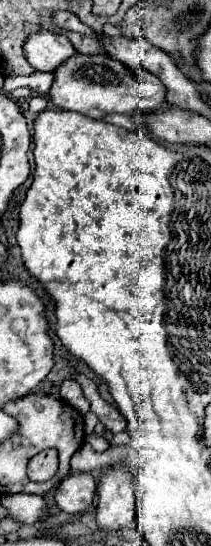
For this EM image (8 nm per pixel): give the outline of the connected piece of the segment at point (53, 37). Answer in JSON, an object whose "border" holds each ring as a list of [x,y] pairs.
{"border":[[[34,33],[26,39],[24,51],[28,57],[28,63],[36,71],[48,71],[54,73],[64,61],[74,57],[78,51],[74,45],[60,33]]]}

